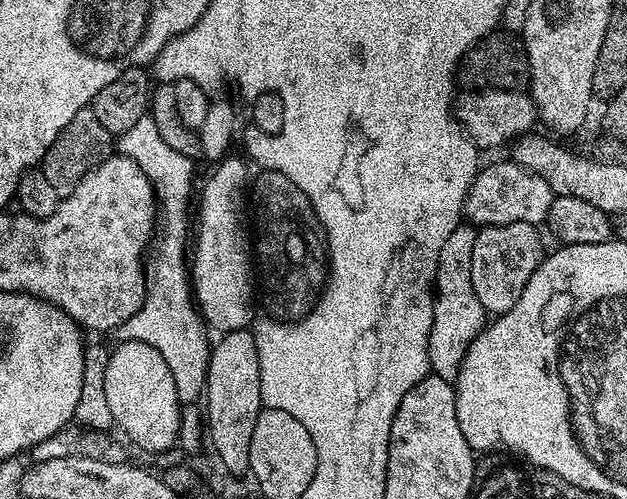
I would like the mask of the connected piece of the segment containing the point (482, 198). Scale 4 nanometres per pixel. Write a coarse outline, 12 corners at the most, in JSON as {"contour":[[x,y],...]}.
{"contour":[[485,164],[464,200],[476,227],[547,222],[546,179]]}

